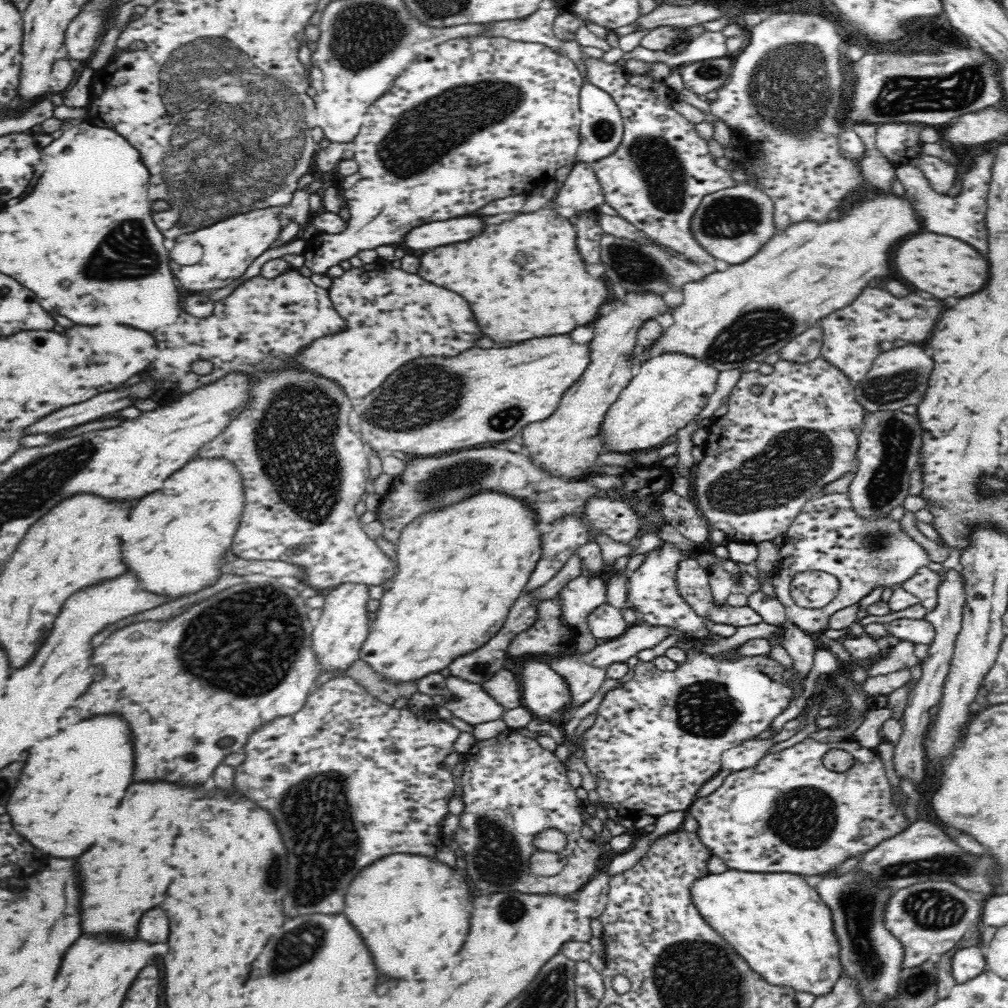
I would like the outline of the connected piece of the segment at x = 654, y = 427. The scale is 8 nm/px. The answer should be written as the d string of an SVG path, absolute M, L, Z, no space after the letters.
M660 354L650 358L642 364L630 385L622 392L622 395L610 406L606 420L604 420L604 449L608 453L628 454L632 452L652 449L656 444L665 442L668 436L676 434L680 428L684 428L688 422L694 421L696 416L708 404L708 399L716 392L718 385L718 369L702 360L697 360L688 354Z

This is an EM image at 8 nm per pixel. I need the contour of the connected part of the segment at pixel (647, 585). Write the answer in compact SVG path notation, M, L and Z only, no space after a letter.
M664 545L652 550L647 561L635 572L629 574L627 602L634 612L642 614L642 620L648 625L670 626L680 632L694 634L690 639L707 639L713 635L704 627L703 618L692 609L678 591L676 574L678 563L685 557L680 554L679 545Z

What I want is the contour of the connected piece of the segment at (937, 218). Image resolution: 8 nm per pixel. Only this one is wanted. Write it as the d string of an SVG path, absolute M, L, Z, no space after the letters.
M990 152L976 158L976 162L972 164L972 170L964 176L960 196L956 196L954 200L948 200L948 198L944 200L944 197L936 198L938 194L930 184L926 184L926 175L916 164L898 166L895 174L901 180L905 194L916 204L918 214L922 216L922 220L930 232L966 240L968 244L974 244L974 248L978 248L980 252L988 252L988 228L986 228L984 214L986 214L986 196L988 196L988 188L990 188L990 184L988 184L990 182L990 160L994 160L994 154L990 154Z

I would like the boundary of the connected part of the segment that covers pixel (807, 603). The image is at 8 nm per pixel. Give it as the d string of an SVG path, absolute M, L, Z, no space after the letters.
M802 571L790 581L790 597L802 608L824 608L839 591L839 580L822 571Z

